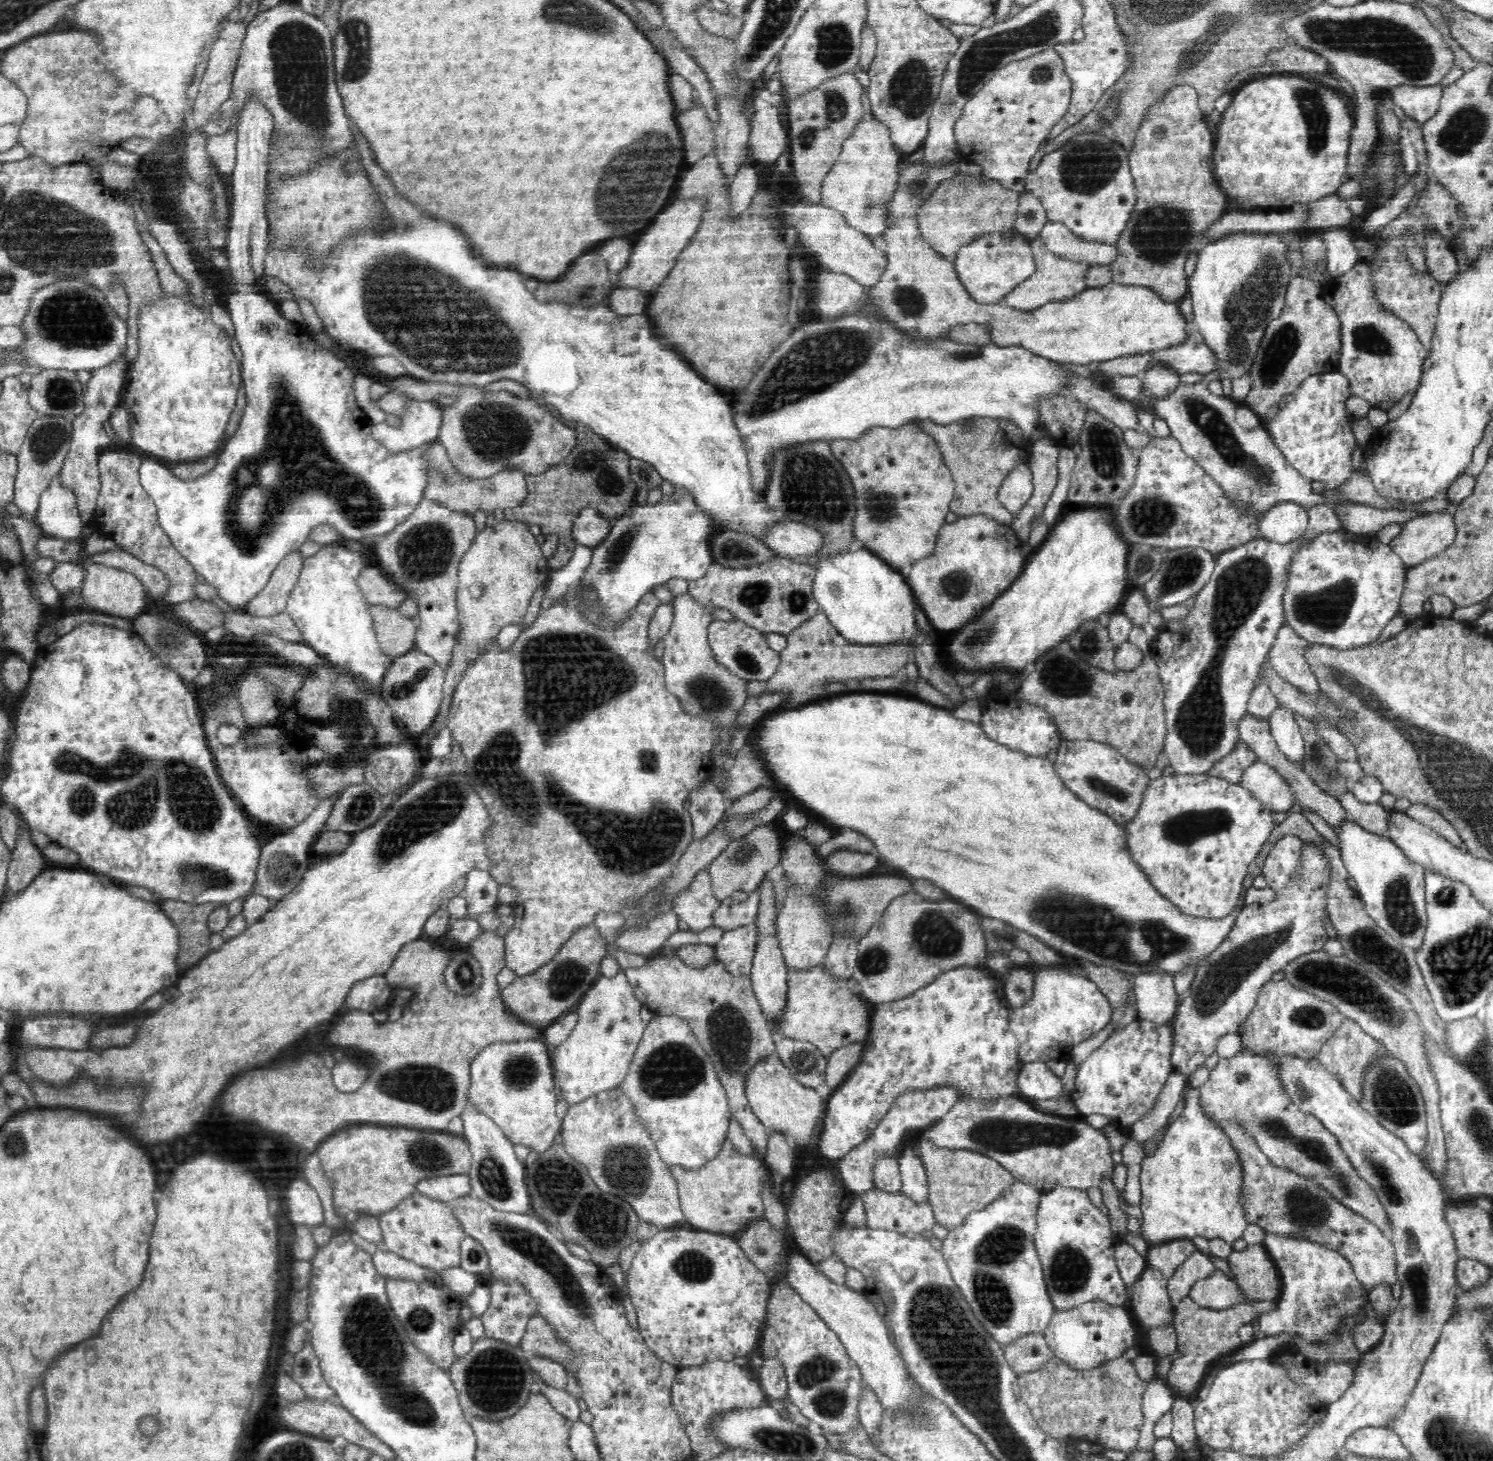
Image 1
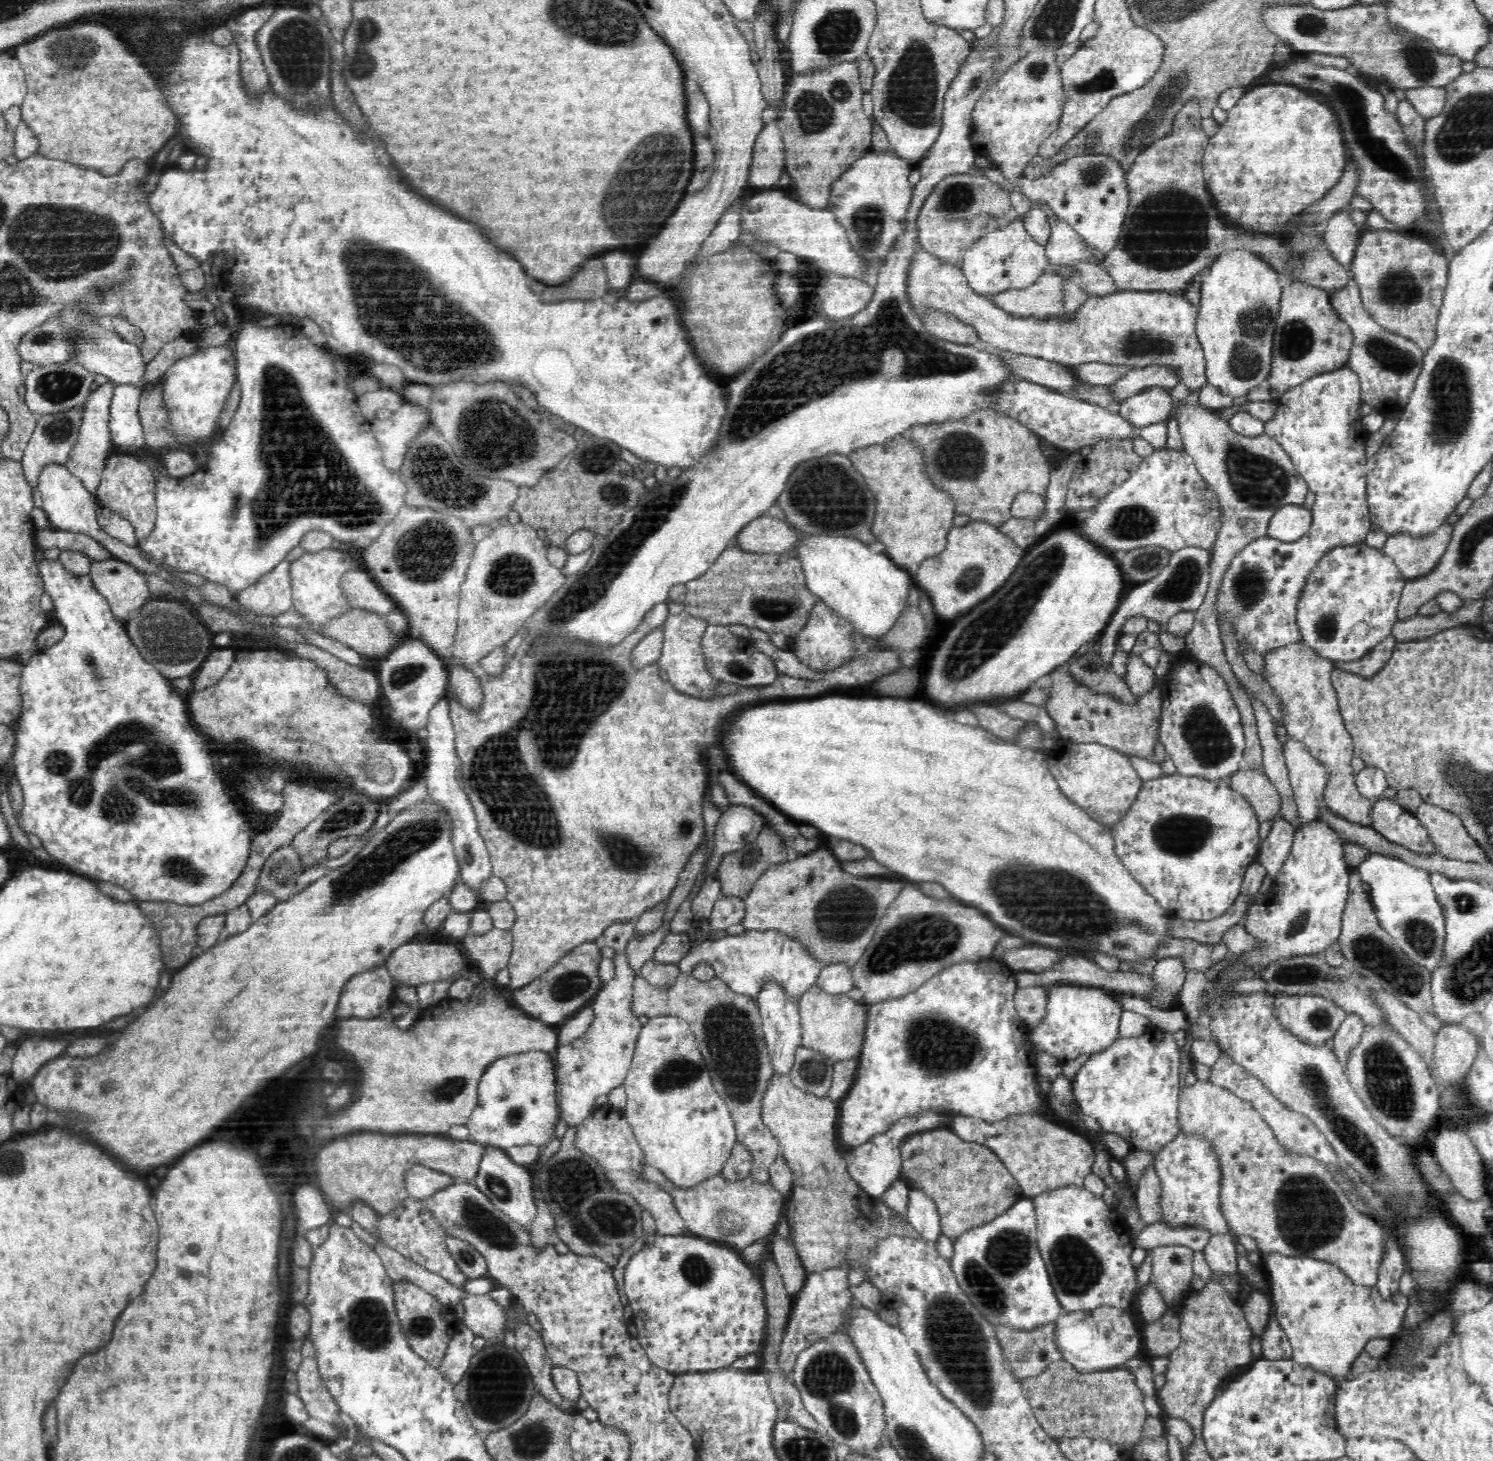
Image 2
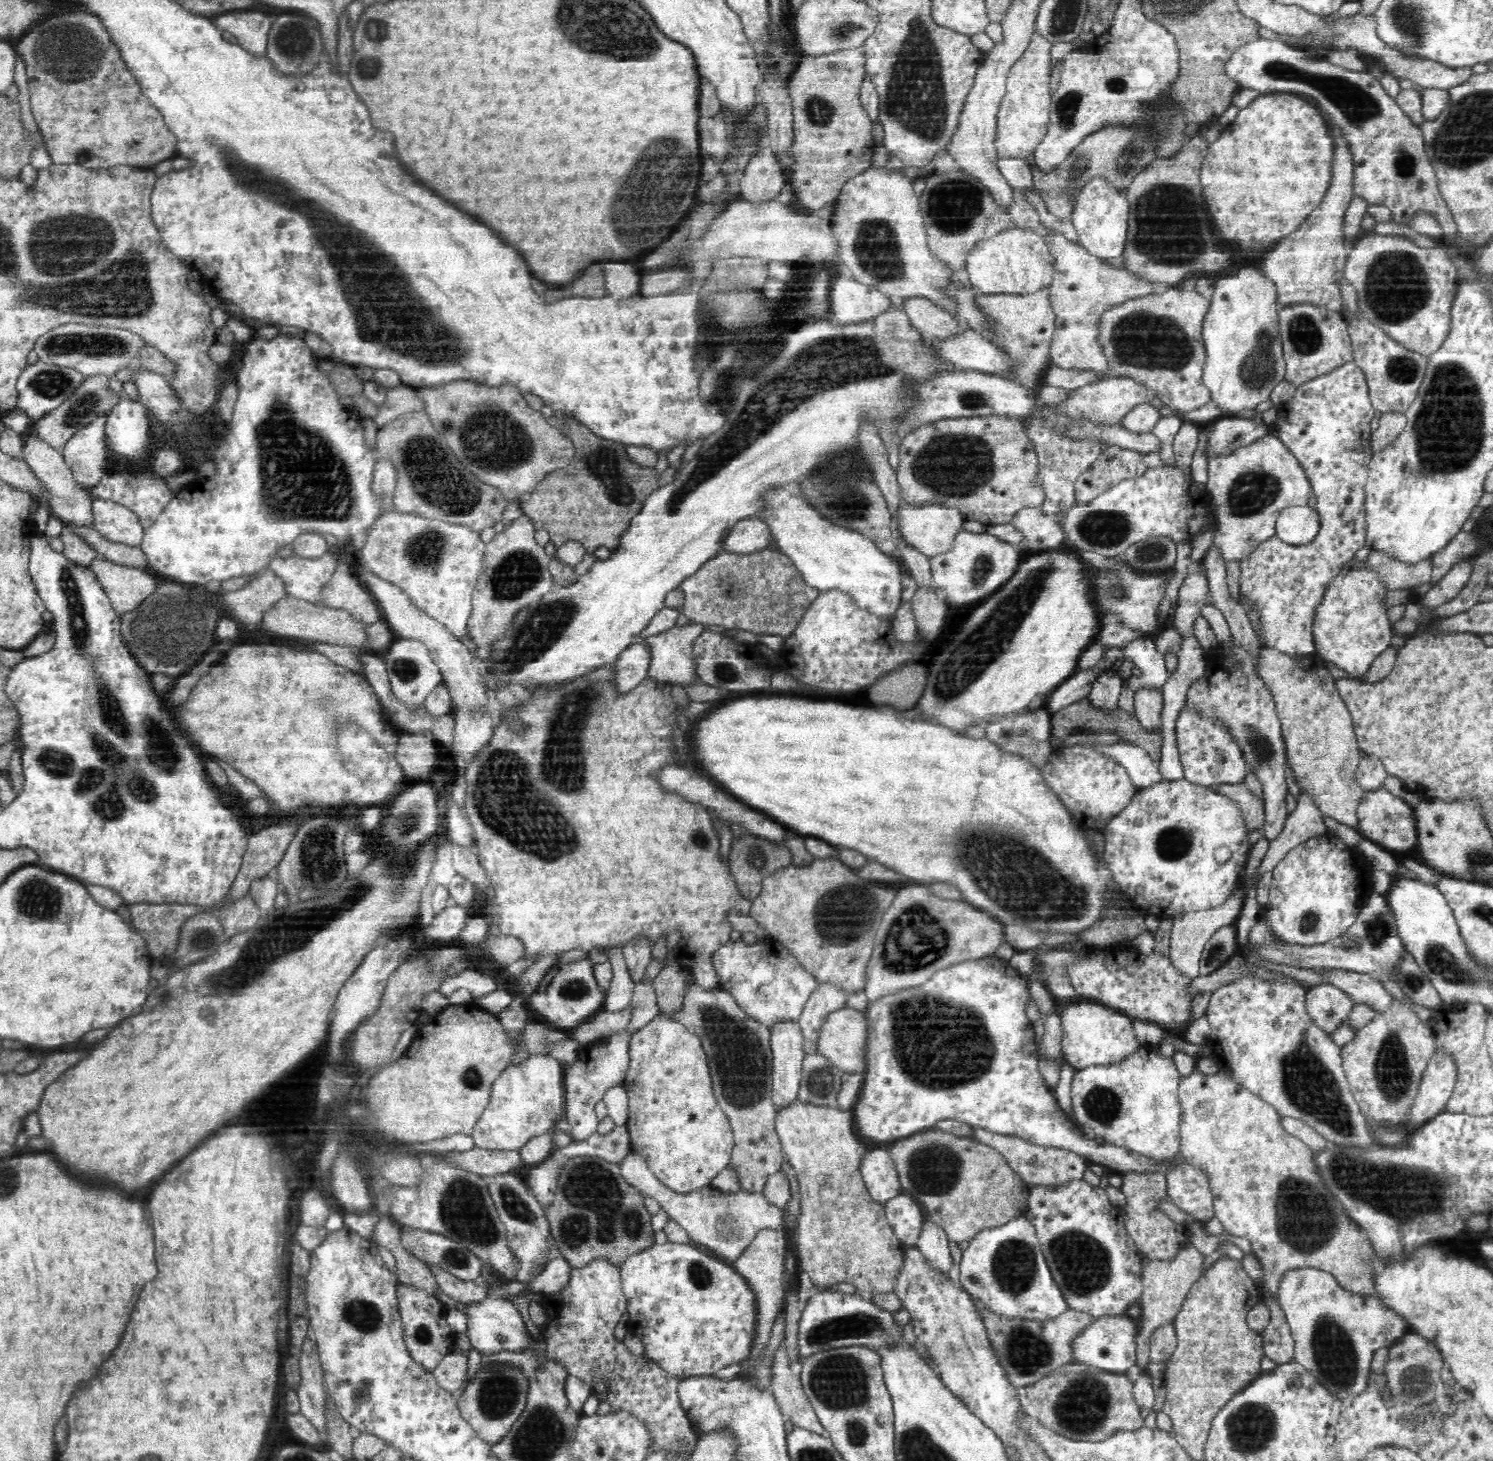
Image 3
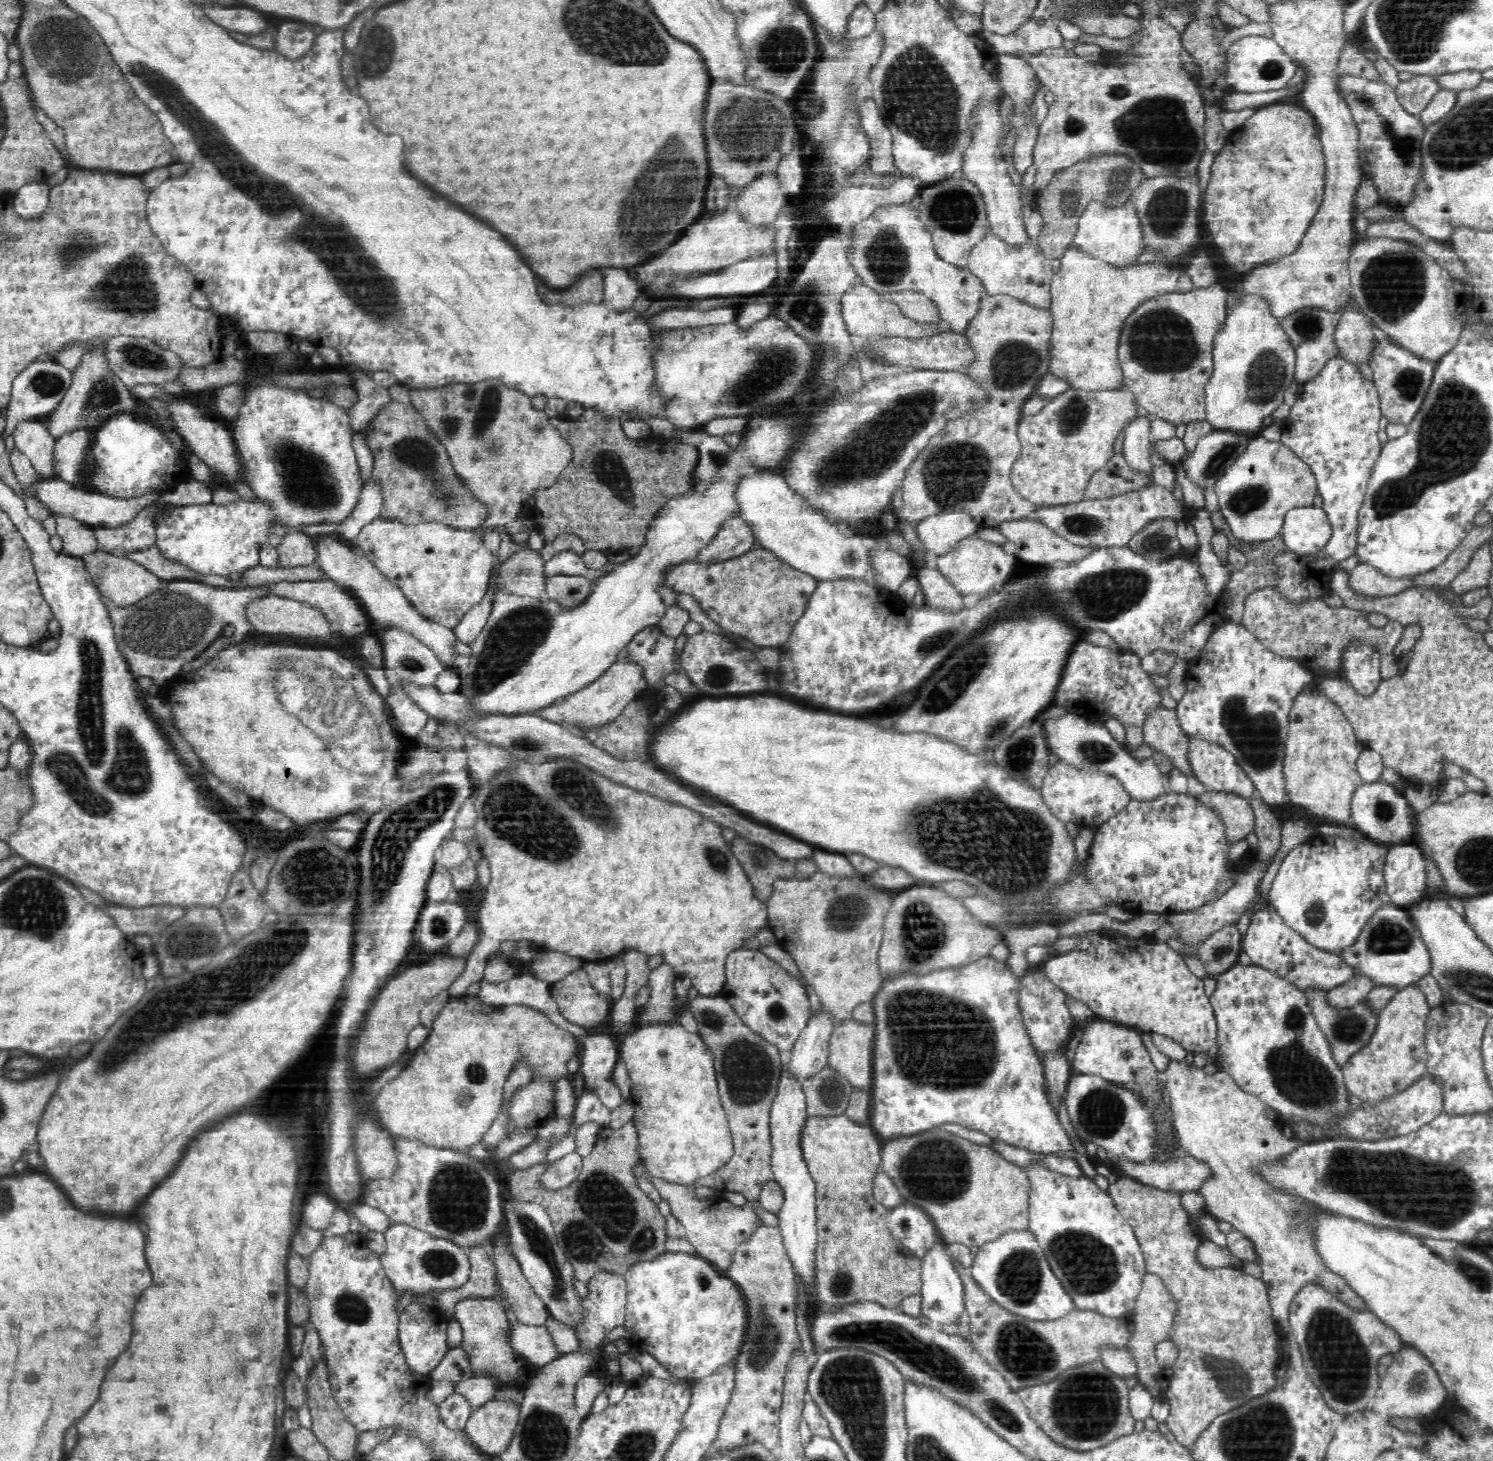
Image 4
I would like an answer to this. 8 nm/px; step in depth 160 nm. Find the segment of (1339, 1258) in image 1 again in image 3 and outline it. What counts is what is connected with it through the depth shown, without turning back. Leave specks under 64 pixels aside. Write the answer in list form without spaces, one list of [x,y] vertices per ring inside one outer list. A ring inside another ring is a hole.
[[[1304,1267],[1288,1272],[1280,1284],[1278,1303],[1295,1342],[1294,1360],[1308,1369],[1317,1382],[1328,1389],[1329,1394],[1336,1395],[1342,1402],[1364,1394],[1375,1352],[1394,1346],[1408,1330],[1404,1318],[1393,1314],[1392,1310],[1385,1310],[1375,1296],[1361,1298],[1360,1295],[1341,1290],[1332,1275],[1313,1268]]]

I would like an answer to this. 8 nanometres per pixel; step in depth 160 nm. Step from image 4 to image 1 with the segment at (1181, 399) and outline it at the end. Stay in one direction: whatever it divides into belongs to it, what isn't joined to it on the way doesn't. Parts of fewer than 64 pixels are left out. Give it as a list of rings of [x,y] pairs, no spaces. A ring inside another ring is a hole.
[[[903,156],[904,169],[900,171],[898,190],[890,204],[890,226],[881,236],[880,245],[887,256],[887,267],[884,275],[876,286],[869,288],[870,309],[876,309],[878,313],[890,321],[894,321],[900,329],[904,329],[910,335],[918,337],[942,337],[948,339],[947,330],[953,325],[978,323],[989,328],[989,340],[998,346],[1020,346],[1032,354],[1048,359],[1054,363],[1095,365],[1105,360],[1131,357],[1136,354],[1152,354],[1152,352],[1166,350],[1167,348],[1184,344],[1188,340],[1191,328],[1182,316],[1178,301],[1168,301],[1158,292],[1145,287],[1124,287],[1110,282],[1100,288],[1087,288],[1072,296],[1071,299],[1062,302],[1044,304],[1034,311],[1021,311],[1004,304],[1003,301],[994,304],[984,304],[976,301],[964,285],[960,283],[955,264],[938,254],[922,238],[917,226],[916,214],[928,196],[944,180],[952,178],[958,172],[959,159],[948,162],[943,167],[930,167],[926,161],[918,160],[912,164]]]

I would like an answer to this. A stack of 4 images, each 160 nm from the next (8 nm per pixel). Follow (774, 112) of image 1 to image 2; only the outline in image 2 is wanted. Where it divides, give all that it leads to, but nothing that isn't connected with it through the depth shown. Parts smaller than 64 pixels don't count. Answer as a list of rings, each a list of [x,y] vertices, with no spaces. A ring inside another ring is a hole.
[[[778,119],[764,125],[753,147],[752,164],[749,168],[750,184],[756,188],[770,189],[785,171],[786,153]]]

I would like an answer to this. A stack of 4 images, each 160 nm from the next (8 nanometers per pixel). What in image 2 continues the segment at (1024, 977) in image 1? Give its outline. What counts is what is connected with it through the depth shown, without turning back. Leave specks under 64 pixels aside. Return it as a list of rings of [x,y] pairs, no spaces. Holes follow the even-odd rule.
[[[1042,986],[1019,988],[1015,994],[1015,1008],[1026,1026],[1042,1024],[1048,1008],[1048,990]]]

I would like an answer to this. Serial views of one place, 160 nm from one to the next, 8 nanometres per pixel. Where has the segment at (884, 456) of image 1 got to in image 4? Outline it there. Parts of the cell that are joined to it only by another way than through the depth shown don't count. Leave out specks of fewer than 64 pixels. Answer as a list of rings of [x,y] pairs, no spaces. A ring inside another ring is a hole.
[[[944,512],[924,519],[915,528],[921,544],[932,556],[944,555],[956,548],[964,539],[980,530],[979,522],[970,513]]]

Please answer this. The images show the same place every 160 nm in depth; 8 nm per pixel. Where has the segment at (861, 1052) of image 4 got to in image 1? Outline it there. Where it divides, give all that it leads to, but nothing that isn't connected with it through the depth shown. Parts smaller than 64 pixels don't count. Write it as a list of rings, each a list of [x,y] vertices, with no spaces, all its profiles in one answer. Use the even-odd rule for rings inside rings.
[[[822,963],[812,971],[788,972],[788,1006],[780,1027],[773,1027],[770,1032],[775,1037],[792,1038],[801,1042],[810,1042],[824,1055],[831,1055],[839,1048],[851,1044],[864,1044],[870,1036],[871,1016],[864,1002],[850,991],[847,980],[833,976]]]

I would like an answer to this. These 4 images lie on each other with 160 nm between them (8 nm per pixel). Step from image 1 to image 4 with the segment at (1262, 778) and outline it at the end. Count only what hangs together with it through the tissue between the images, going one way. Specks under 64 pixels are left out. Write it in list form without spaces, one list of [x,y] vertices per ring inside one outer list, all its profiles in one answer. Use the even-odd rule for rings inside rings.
[[[1207,790],[1197,796],[1196,800],[1224,819],[1225,840],[1228,842],[1235,843],[1254,832],[1255,814],[1249,799],[1236,794]]]

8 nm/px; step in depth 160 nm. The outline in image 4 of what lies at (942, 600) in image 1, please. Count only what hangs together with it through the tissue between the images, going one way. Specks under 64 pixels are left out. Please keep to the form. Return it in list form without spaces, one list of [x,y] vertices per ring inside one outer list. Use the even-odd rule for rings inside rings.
[[[975,535],[962,541],[958,547],[952,548],[948,554],[938,555],[935,566],[944,576],[950,577],[952,583],[958,587],[959,592],[965,598],[983,595],[984,592],[988,592],[1004,580],[1010,579],[1011,575],[1019,569],[1016,568],[1018,559],[1006,554],[999,545],[988,543]]]

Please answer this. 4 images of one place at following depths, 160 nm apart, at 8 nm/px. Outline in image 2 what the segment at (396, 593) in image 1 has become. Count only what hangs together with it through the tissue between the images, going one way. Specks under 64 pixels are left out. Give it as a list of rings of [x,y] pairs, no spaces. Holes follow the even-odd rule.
[[[364,569],[348,570],[340,578],[341,594],[350,607],[386,616],[395,609],[394,600]]]

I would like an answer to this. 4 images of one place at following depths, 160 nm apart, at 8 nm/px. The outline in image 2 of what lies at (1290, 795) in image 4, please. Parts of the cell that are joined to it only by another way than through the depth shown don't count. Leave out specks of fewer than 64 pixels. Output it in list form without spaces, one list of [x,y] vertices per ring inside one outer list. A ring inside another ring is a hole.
[[[1292,643],[1265,653],[1261,678],[1264,678],[1273,696],[1279,700],[1287,734],[1293,742],[1300,742],[1328,774],[1322,800],[1325,810],[1339,818],[1369,826],[1369,810],[1374,800],[1362,796],[1355,785],[1352,766],[1356,758],[1354,739],[1344,726],[1338,696],[1331,683],[1333,664],[1334,661],[1320,656],[1306,643]]]

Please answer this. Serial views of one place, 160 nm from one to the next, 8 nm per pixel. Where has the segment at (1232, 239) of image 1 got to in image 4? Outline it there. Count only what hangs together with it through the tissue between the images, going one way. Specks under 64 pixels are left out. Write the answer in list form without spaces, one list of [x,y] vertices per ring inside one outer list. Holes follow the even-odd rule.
[[[1234,294],[1236,303],[1228,311],[1224,328],[1216,334],[1214,364],[1211,379],[1205,387],[1206,421],[1214,430],[1233,434],[1256,434],[1262,428],[1262,418],[1270,416],[1282,404],[1284,391],[1295,381],[1295,348],[1289,336],[1272,315],[1267,304],[1257,296]]]

